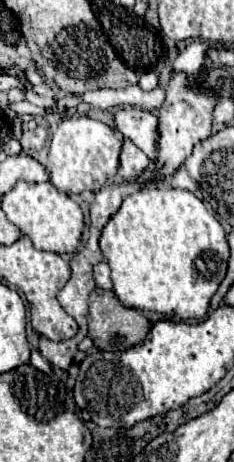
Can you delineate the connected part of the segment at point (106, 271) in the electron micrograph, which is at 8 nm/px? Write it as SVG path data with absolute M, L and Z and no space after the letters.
M100 261L96 267L94 267L94 281L98 287L102 289L112 289L112 279L110 279L110 267L106 261Z

